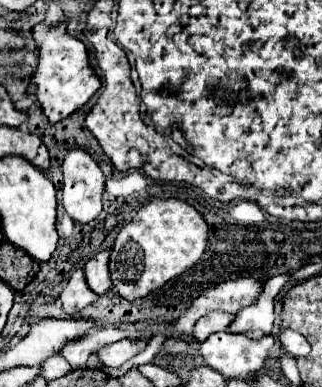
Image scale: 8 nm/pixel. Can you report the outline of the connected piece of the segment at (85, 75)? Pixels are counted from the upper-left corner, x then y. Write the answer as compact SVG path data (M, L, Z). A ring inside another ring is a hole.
M40 23L34 27L32 35L40 49L40 63L28 87L28 95L36 97L42 113L50 123L58 123L66 119L70 113L84 107L88 99L100 89L102 83L88 63L88 53L84 43L80 43L76 37L66 33L66 23L60 23L56 27L48 27L46 23Z

